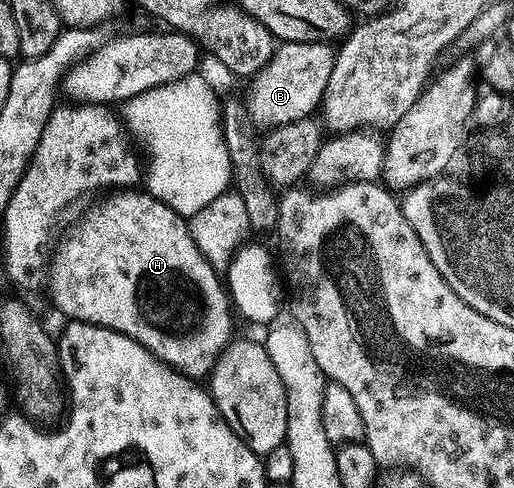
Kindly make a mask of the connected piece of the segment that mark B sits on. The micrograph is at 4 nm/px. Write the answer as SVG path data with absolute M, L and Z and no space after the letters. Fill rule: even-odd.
M327 40L323 41L285 41L277 44L276 54L270 63L257 73L252 85L252 99L248 101L249 112L255 122L260 121L267 127L275 127L295 120L309 118L321 108L326 83L330 83L330 77L296 77L298 65L302 65L302 59L306 59L302 53L306 51L324 51L329 45Z

